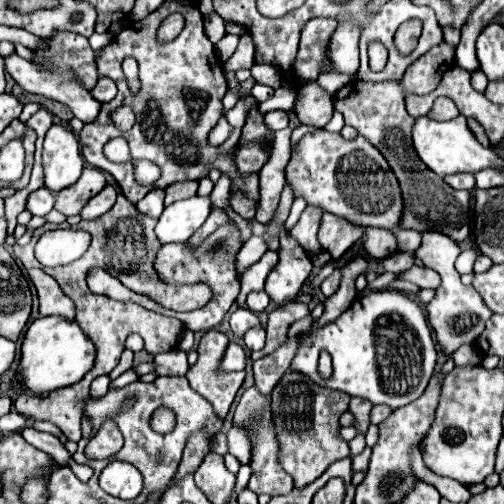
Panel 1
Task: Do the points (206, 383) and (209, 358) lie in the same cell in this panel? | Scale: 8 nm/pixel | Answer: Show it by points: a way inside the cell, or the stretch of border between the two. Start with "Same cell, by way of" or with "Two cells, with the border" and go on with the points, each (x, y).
Same cell, by way of (205, 371)

